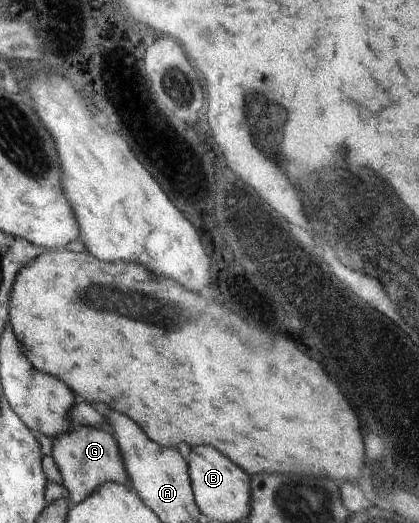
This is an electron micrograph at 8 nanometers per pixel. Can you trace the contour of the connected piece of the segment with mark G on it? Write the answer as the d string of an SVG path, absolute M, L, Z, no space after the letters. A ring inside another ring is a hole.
M73 426L64 435L53 439L51 456L62 475L62 483L68 490L71 504L84 501L95 489L106 482L131 488L119 445L108 429Z

